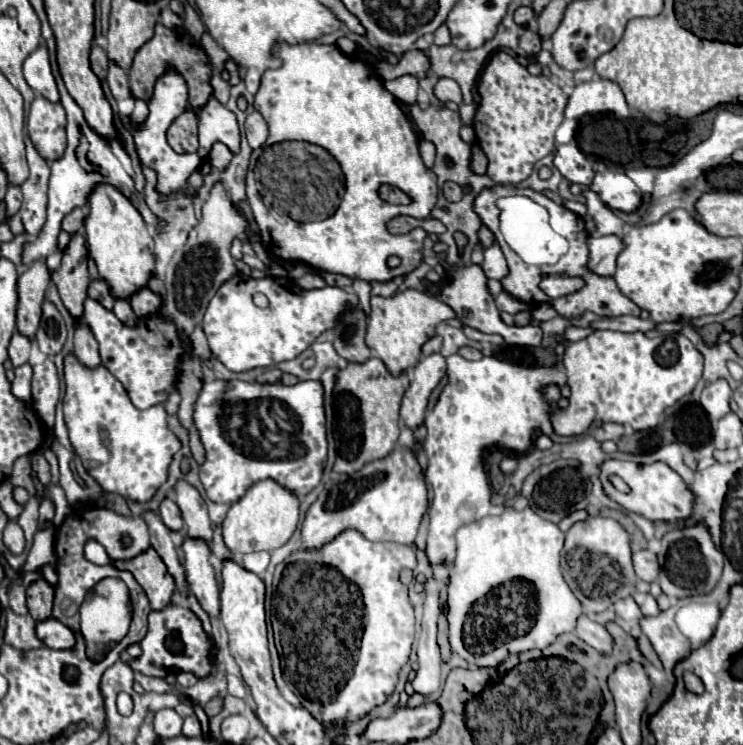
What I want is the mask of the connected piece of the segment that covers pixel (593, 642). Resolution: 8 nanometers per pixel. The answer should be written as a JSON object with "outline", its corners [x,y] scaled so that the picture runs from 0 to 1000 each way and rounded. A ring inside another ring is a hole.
{"outline":[[[781,827],[778,830],[778,838],[775,838],[773,851],[783,862],[789,862],[791,867],[808,872],[810,878],[821,878],[821,872],[824,872],[824,859],[821,859],[821,851],[816,848],[816,843],[810,838],[805,838],[805,835],[797,835],[789,827]]]}

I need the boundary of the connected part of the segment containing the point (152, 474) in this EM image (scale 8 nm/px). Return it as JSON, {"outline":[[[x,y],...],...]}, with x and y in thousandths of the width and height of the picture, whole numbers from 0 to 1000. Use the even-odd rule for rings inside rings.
{"outline":[[[97,475],[86,481],[86,513],[86,564],[94,593],[110,615],[113,628],[143,660],[156,660],[183,674],[202,671],[213,652],[223,647],[229,617],[242,601],[242,593],[226,577],[221,545],[213,542],[199,550],[186,550],[175,540],[167,518],[140,491],[121,497]]]}

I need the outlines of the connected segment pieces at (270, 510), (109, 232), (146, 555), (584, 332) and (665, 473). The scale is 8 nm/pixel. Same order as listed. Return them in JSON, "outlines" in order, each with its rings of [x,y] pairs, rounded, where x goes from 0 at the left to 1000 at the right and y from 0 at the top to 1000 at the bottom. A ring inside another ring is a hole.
{"outlines":[[[[350,644],[336,652],[334,663],[315,674],[307,685],[307,693],[299,701],[301,728],[318,744],[345,741],[345,738],[371,738],[382,733],[404,698],[404,671],[388,655],[377,652],[371,644]]],[[[135,247],[118,260],[118,290],[113,293],[118,338],[127,346],[135,373],[140,373],[153,400],[172,400],[178,392],[197,384],[207,365],[207,322],[197,306],[188,285],[156,255],[156,250]]],[[[199,736],[172,754],[159,754],[156,762],[178,768],[183,781],[194,789],[199,800],[202,816],[218,819],[229,811],[229,800],[234,795],[234,776],[226,770],[226,762],[221,760],[210,738]]],[[[764,438],[762,440],[762,454],[766,458],[774,459],[782,455],[786,455],[789,451],[791,451],[794,447],[799,444],[798,440],[778,440],[774,438]]],[[[813,617],[808,626],[808,647],[810,655],[816,660],[818,668],[824,668],[826,674],[832,674],[837,682],[856,687],[872,698],[915,698],[915,695],[926,695],[931,687],[931,660],[926,658],[926,652],[918,647],[918,642],[894,620],[880,620],[880,623],[853,623],[853,620],[843,620],[843,617]],[[821,636],[832,636],[845,652],[848,660],[832,660],[821,647],[818,639]]]]}

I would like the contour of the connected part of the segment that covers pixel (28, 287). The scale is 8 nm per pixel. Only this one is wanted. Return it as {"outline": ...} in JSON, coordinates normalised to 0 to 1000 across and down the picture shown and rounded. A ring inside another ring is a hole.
{"outline":[[[48,349],[24,370],[24,446],[46,451],[57,424],[57,405],[67,381],[67,362],[62,352]]]}

